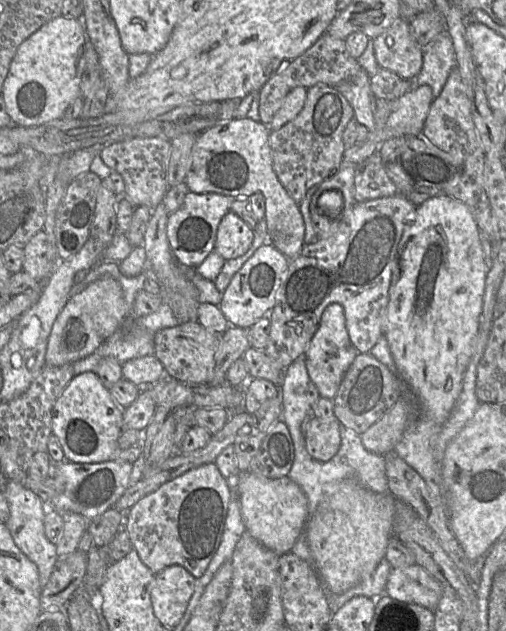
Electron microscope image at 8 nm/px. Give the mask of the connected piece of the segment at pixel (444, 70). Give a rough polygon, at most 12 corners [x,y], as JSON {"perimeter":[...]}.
{"perimeter":[[447,32],[423,46],[423,65],[412,86],[438,97],[456,67]]}

